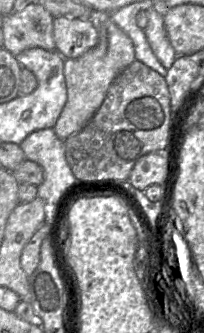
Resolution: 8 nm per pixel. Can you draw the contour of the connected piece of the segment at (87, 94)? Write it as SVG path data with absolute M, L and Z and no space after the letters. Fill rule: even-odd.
M111 19L96 20L98 43L77 58L64 61L64 76L67 101L53 128L63 141L80 132L101 107L108 89L115 78L135 60L135 50L131 38Z

